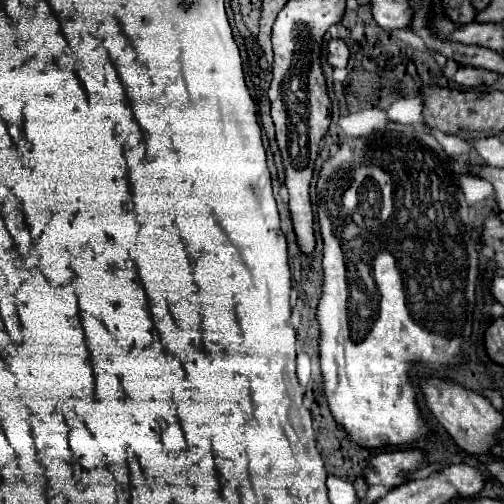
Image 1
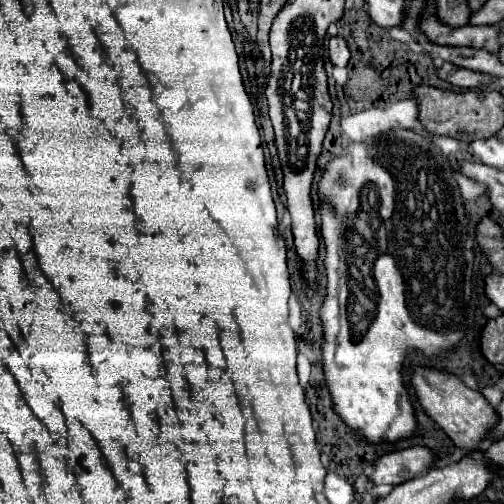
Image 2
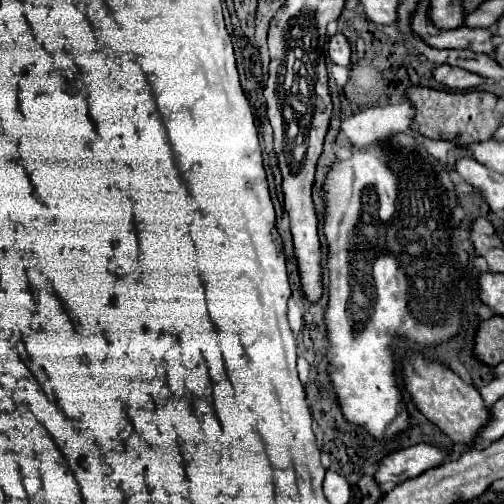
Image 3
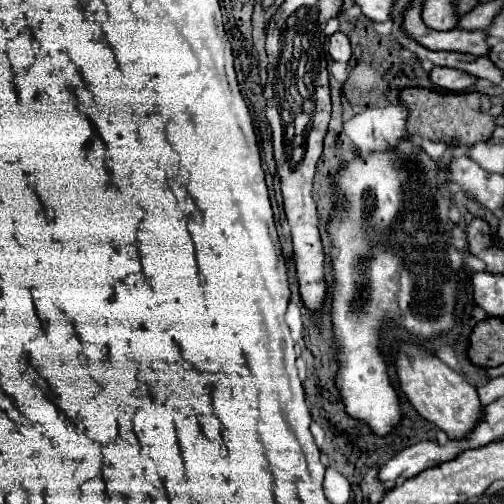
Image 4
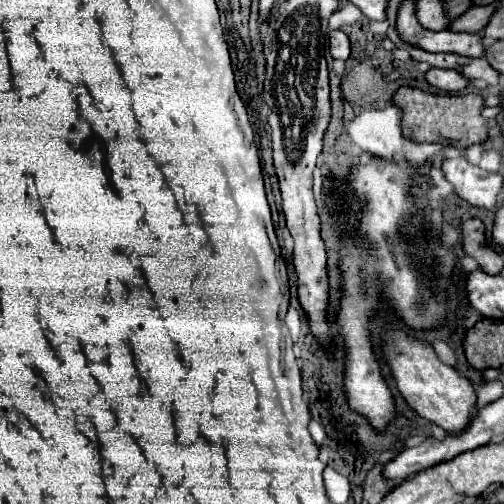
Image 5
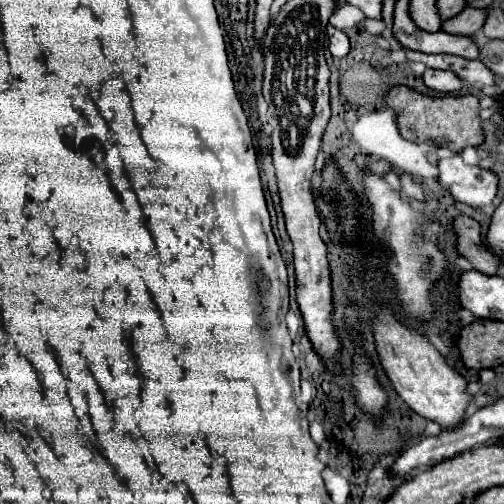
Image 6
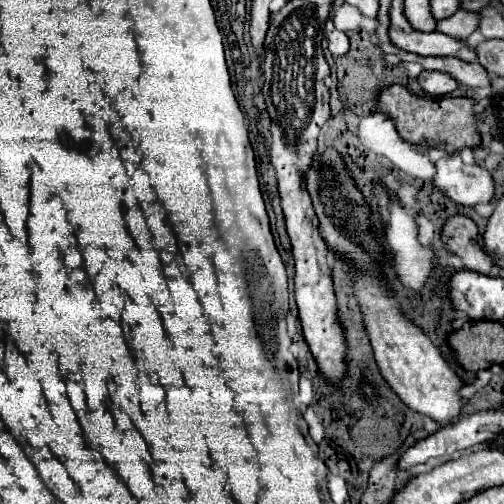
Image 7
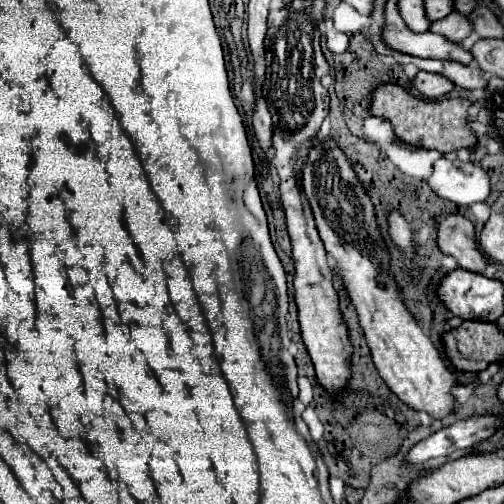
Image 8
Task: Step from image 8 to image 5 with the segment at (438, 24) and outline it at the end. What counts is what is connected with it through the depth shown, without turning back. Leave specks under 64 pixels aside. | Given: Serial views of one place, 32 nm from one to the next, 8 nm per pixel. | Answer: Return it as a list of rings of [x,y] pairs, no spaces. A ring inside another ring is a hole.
[[[488,4],[486,8],[468,8],[462,16],[458,16],[456,20],[450,22],[448,30],[452,32],[480,32],[484,28],[484,24],[488,24],[488,16],[492,16],[494,12],[494,4]]]

